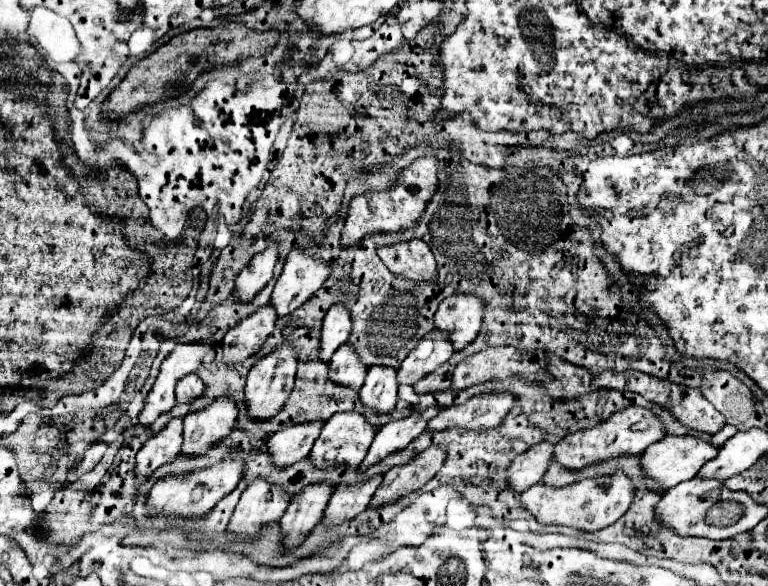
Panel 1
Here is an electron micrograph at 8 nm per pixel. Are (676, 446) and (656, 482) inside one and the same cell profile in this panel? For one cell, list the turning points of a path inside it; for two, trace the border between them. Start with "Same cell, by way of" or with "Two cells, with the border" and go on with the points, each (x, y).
Same cell, by way of (665, 466)

